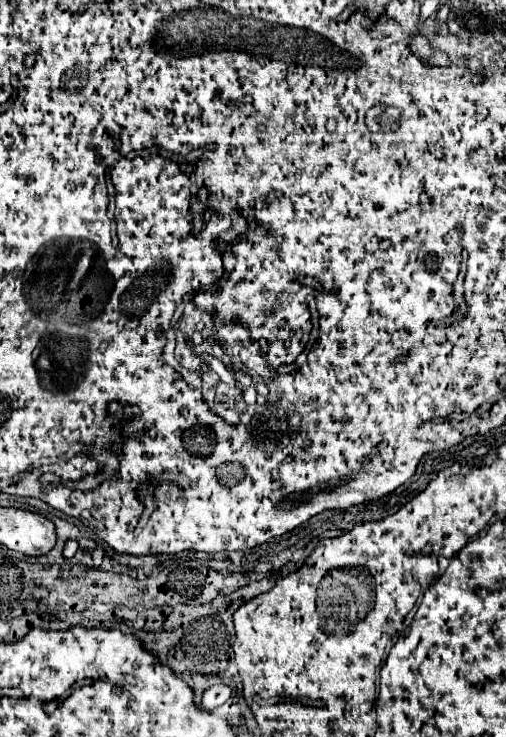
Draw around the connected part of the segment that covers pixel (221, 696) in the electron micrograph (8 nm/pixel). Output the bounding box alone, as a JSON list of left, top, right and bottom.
[203,683,233,711]

